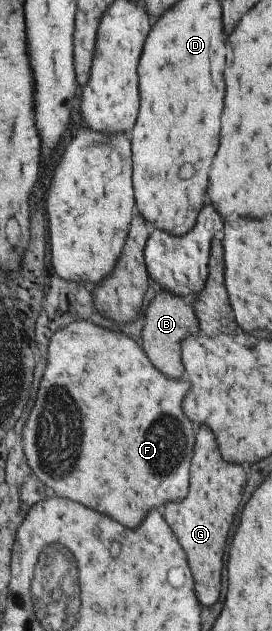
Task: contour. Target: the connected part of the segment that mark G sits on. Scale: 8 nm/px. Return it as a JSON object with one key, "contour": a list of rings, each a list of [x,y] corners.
{"contour":[[[199,427],[199,433],[195,435],[193,455],[191,455],[189,493],[183,501],[165,505],[163,519],[167,521],[169,529],[173,531],[173,537],[179,541],[187,557],[187,563],[191,567],[191,575],[195,581],[195,599],[203,607],[211,607],[219,599],[223,547],[239,507],[243,485],[245,485],[243,469],[237,465],[225,465],[217,453],[213,433],[205,427]]]}

